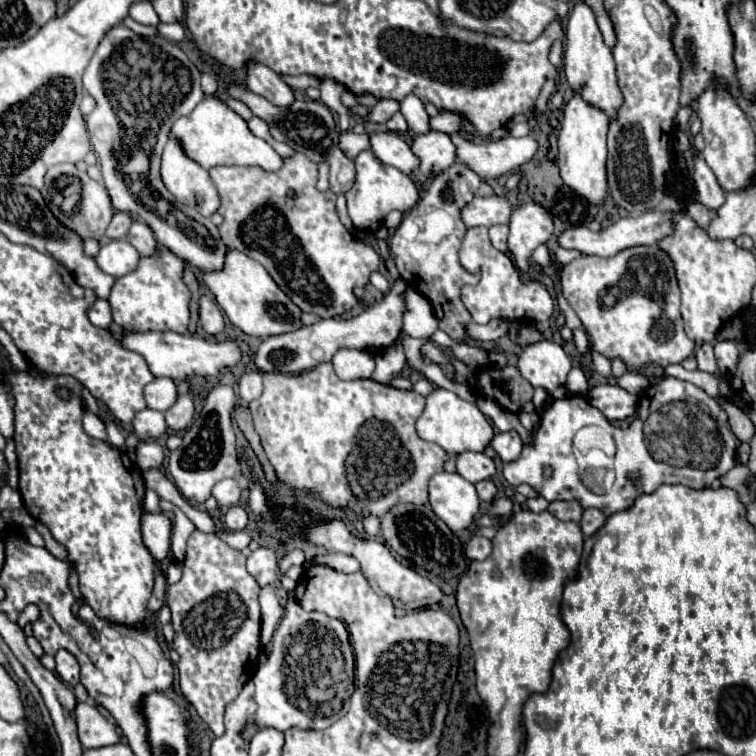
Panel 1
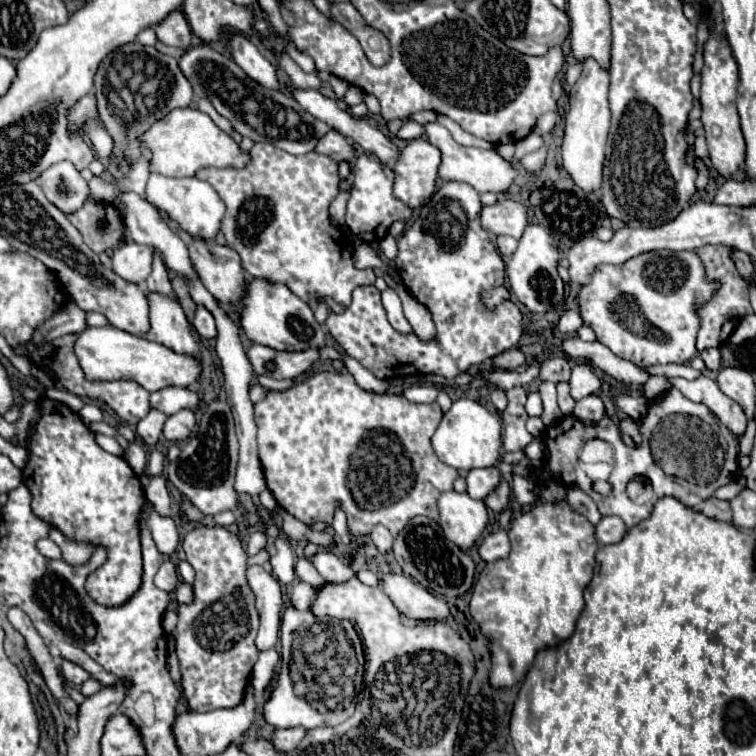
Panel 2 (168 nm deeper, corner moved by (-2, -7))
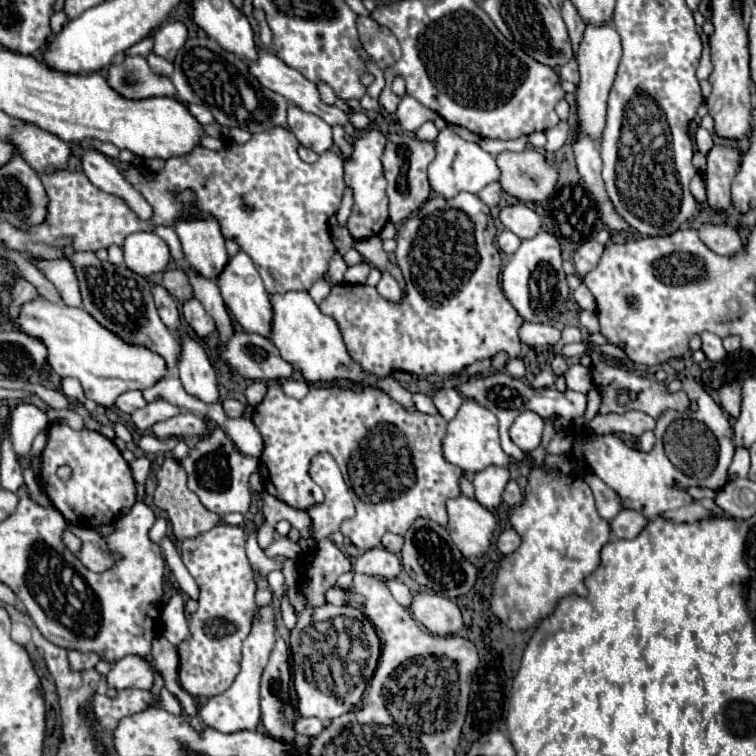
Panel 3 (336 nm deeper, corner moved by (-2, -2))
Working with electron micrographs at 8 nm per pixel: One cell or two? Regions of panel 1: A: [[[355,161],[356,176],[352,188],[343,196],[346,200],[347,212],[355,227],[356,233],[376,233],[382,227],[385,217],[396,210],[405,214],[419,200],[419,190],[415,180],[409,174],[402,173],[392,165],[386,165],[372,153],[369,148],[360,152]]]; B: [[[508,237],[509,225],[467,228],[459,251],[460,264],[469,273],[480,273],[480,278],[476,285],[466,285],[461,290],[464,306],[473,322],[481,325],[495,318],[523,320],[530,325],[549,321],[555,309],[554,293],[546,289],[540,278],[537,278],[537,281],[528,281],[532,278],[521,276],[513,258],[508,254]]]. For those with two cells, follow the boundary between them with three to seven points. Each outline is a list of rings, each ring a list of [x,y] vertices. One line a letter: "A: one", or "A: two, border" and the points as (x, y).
A: one
B: two, border (489, 228), (488, 236), (491, 244), (507, 253)

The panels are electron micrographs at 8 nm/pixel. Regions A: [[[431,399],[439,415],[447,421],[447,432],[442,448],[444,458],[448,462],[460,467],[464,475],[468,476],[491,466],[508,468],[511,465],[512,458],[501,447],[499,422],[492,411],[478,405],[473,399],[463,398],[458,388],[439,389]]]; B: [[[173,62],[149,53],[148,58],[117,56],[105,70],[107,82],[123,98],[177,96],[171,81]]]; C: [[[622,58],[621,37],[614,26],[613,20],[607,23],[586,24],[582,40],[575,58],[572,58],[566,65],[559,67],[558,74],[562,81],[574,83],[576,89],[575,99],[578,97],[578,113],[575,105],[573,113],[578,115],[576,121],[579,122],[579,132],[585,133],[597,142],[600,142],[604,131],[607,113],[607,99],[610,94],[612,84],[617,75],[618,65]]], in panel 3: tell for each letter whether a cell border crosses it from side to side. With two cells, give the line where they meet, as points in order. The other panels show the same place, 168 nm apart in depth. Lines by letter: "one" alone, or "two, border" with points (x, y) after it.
A: two, border (465, 398), (456, 413), (447, 422)
B: two, border (147, 58), (148, 66), (156, 74), (165, 75), (170, 78)
C: two, border (576, 57), (578, 66), (577, 87)

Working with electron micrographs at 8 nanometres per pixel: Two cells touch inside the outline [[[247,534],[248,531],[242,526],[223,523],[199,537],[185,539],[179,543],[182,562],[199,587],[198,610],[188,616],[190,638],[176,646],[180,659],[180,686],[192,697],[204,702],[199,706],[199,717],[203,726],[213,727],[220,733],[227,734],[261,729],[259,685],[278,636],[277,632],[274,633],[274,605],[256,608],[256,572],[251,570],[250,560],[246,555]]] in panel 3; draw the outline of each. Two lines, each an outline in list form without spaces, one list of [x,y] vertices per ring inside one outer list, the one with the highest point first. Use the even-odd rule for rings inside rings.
[[[223,523],[199,537],[185,539],[179,543],[182,562],[199,587],[198,610],[188,616],[190,638],[176,646],[180,659],[179,682],[184,691],[201,702],[220,695],[232,685],[234,678],[240,672],[243,641],[248,638],[253,618],[258,613],[255,603],[256,572],[251,570],[250,560],[247,559],[245,549],[247,534],[248,531],[245,531],[242,526]]]
[[[274,605],[259,608],[251,626],[248,638],[243,641],[242,660],[240,672],[234,678],[229,689],[204,701],[199,706],[199,717],[203,721],[203,726],[213,727],[220,733],[237,733],[242,730],[261,729],[261,703],[259,699],[259,685],[264,667],[268,664],[269,655],[274,647],[278,633],[274,633]]]

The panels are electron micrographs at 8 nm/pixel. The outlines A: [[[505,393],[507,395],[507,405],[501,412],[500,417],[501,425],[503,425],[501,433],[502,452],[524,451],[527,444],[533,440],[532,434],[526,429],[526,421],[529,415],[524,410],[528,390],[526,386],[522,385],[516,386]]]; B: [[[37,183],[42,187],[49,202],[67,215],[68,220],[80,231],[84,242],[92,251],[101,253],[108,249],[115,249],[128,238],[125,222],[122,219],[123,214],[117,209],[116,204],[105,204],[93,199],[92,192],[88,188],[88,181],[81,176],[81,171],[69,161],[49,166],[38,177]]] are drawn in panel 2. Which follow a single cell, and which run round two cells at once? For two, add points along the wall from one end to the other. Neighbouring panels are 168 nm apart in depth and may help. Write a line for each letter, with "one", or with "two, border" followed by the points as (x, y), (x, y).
A: one
B: two, border (92, 199), (87, 200), (76, 211), (67, 215)

